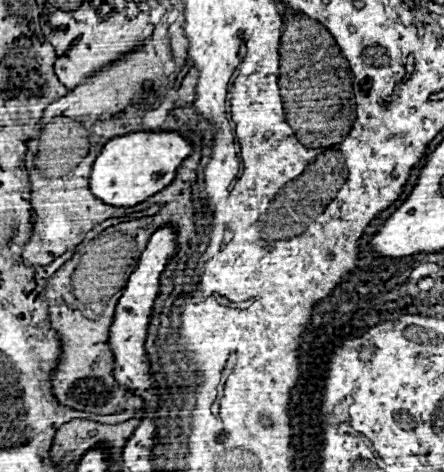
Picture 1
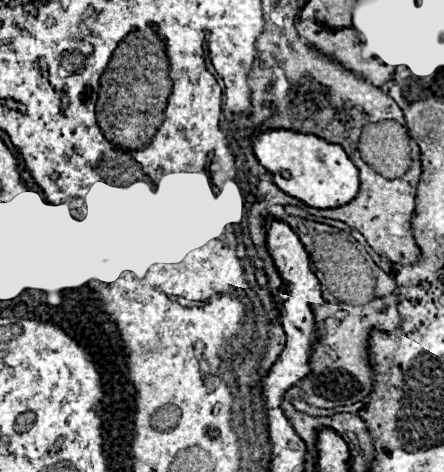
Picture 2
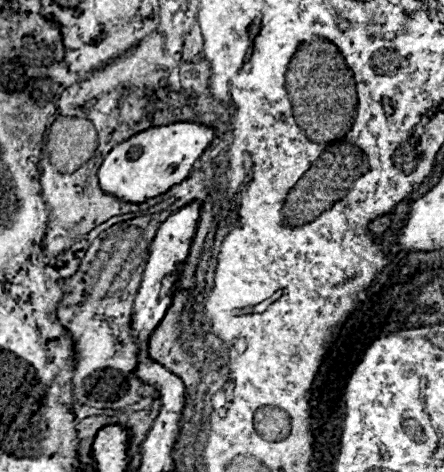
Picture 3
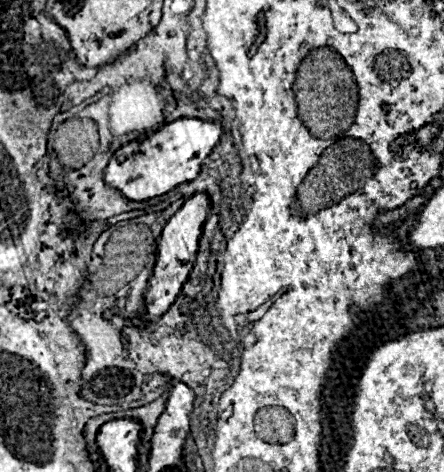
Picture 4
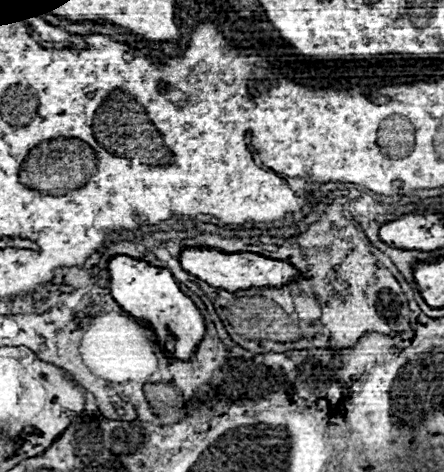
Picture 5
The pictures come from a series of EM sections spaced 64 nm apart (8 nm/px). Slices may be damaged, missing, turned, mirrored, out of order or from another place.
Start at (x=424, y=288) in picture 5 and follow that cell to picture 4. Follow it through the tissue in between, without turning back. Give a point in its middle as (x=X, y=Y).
(x=119, y=440)

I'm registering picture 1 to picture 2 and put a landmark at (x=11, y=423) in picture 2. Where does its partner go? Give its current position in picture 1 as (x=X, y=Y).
(x=423, y=427)

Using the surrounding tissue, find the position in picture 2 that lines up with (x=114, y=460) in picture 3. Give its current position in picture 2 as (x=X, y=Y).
(x=320, y=456)

